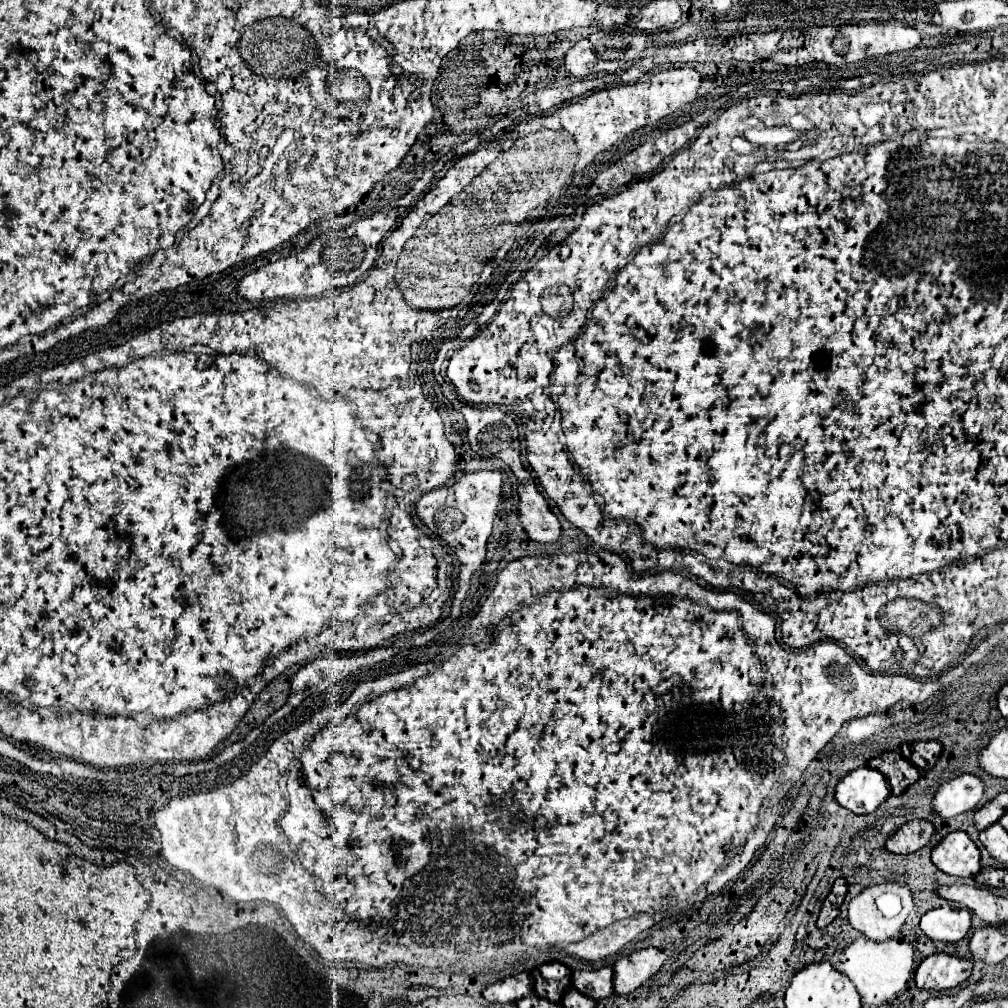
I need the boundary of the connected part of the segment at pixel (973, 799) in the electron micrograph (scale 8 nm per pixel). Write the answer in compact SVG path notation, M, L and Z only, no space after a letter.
M962 774L944 782L930 802L930 810L940 818L954 818L966 810L974 810L984 794L982 780L974 774Z

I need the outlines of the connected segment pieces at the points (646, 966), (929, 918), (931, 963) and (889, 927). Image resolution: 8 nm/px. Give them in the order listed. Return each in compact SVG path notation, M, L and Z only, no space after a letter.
M644 948L632 952L630 956L620 958L614 964L614 992L616 994L630 994L640 984L650 980L666 962L666 954L658 948Z
M940 906L920 918L920 930L938 942L958 942L970 930L970 912Z
M936 952L916 970L916 986L922 990L948 990L960 986L972 974L972 960Z
M874 884L864 888L860 894L856 894L850 904L848 904L848 922L854 930L862 932L866 938L882 942L888 940L892 936L898 934L900 926L904 924L906 916L910 914L910 910L914 908L912 904L912 892L908 886L900 886L900 884Z

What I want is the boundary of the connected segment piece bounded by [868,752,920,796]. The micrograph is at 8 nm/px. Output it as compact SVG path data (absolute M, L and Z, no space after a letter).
M884 752L876 758L872 758L868 762L868 766L884 774L884 778L890 784L892 794L896 794L896 796L902 794L910 784L914 784L920 778L918 768L914 768L914 764L910 764L896 752Z

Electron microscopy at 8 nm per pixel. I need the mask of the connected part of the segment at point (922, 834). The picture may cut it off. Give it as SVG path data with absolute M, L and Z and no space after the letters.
M912 820L900 826L888 840L886 850L892 854L910 854L920 850L934 836L934 826L928 820Z

